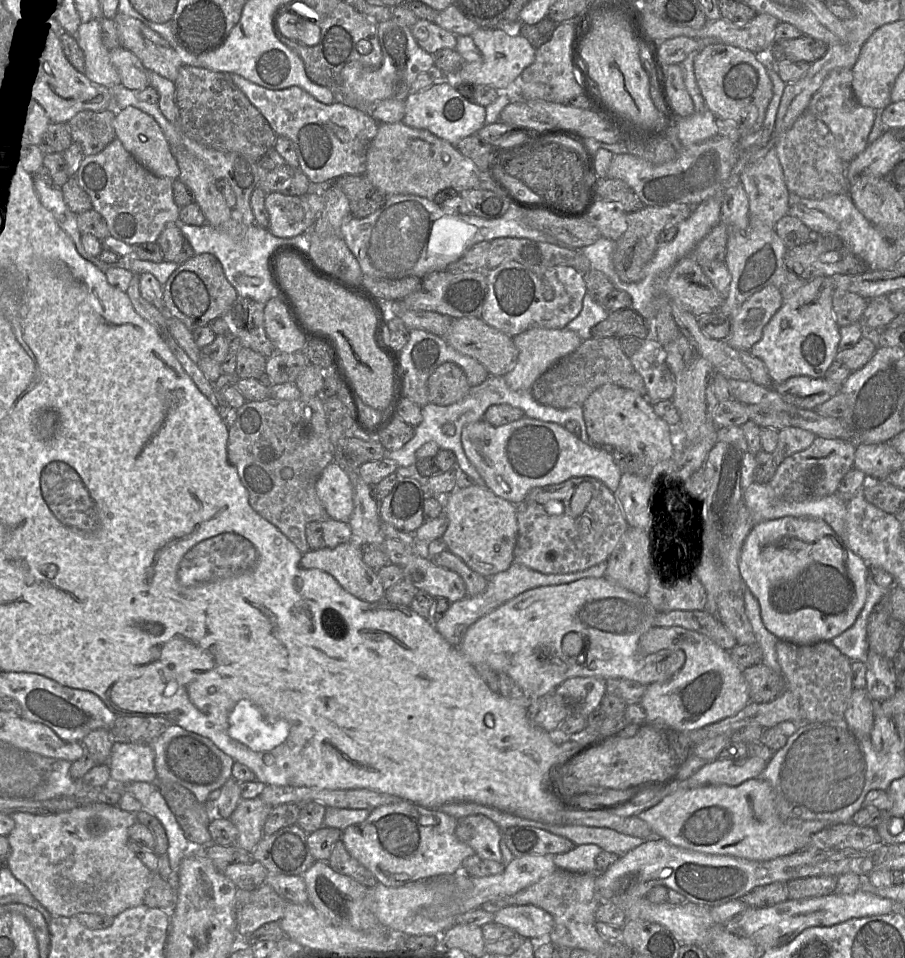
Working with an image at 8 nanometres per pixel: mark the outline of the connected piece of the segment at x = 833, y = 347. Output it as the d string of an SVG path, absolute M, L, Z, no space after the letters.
M820 276L806 281L788 298L763 328L762 338L749 353L761 359L774 385L795 376L823 378L836 360L841 339L832 304L834 285L831 277Z

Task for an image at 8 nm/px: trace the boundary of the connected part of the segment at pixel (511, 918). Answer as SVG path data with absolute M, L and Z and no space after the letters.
M506 905L494 910L494 923L506 926L524 939L542 941L553 929L553 917L533 905Z

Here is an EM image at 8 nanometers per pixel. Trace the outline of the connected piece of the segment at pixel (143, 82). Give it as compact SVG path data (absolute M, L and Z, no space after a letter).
M119 47L110 51L110 60L116 68L121 85L129 90L142 90L149 86L148 70L130 51Z

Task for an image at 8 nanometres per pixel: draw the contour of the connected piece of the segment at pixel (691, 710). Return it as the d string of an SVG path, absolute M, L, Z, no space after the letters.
M680 626L651 627L639 640L642 655L657 653L664 649L682 650L685 662L668 681L646 686L641 698L646 723L653 724L659 732L671 736L681 732L701 729L737 714L749 702L749 687L742 670L724 650L708 637Z

